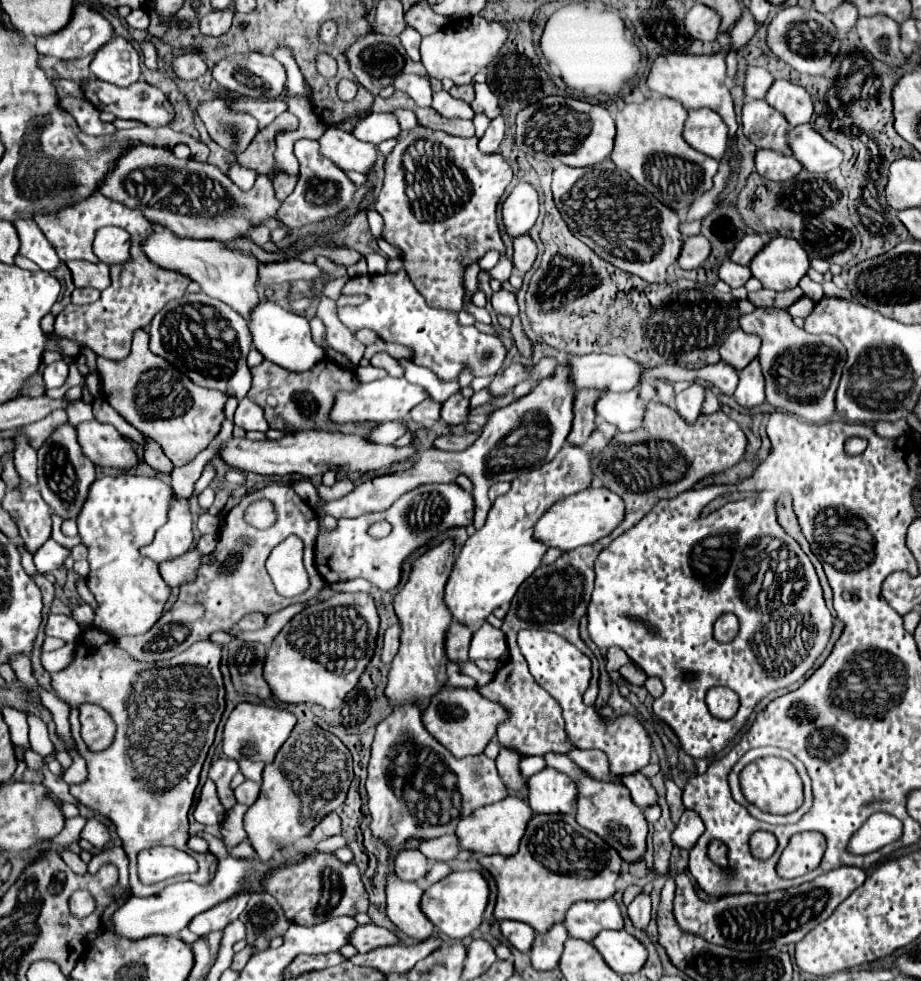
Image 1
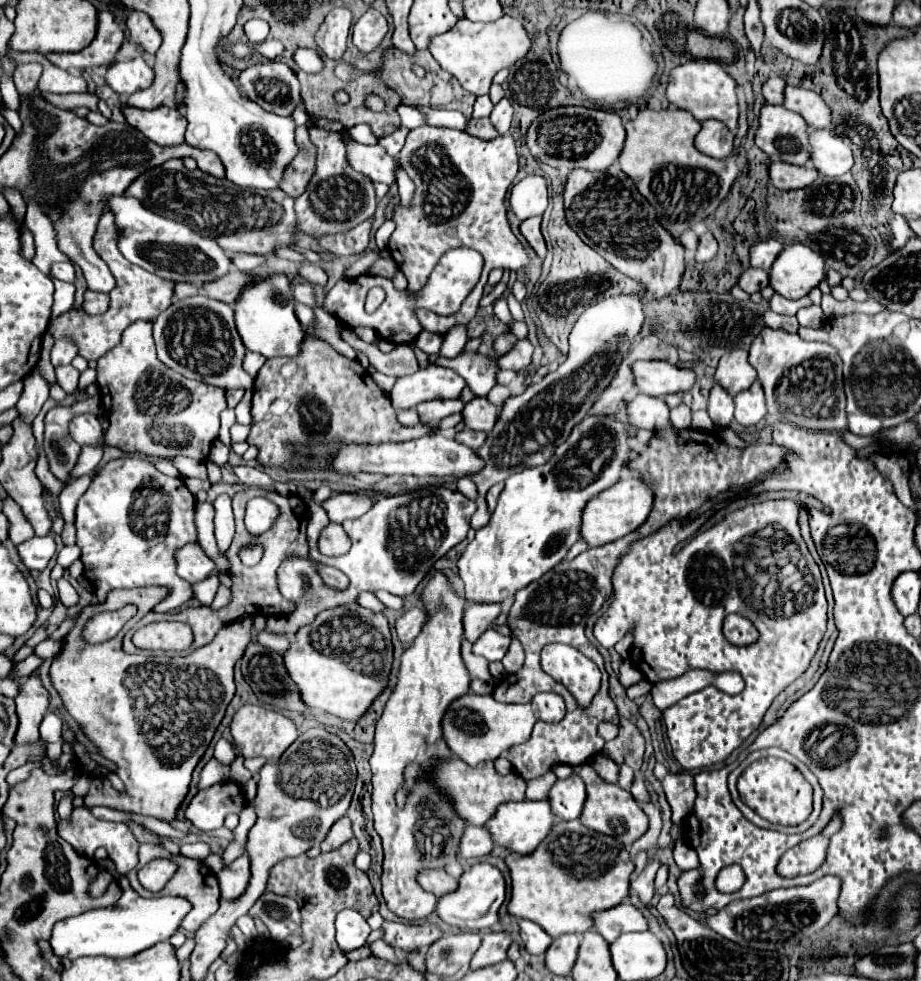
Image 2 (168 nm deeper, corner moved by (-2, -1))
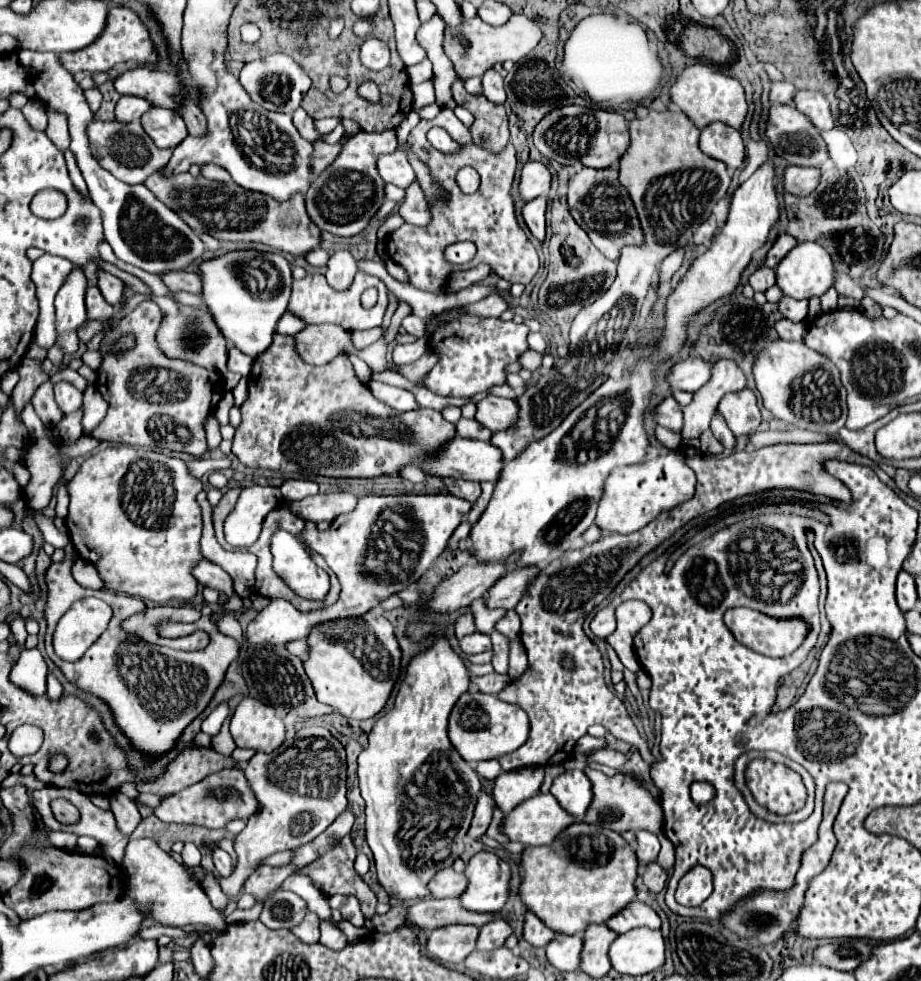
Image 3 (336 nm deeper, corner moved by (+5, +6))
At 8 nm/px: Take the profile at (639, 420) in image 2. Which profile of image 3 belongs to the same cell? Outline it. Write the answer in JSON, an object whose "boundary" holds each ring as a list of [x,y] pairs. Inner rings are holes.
{"boundary":[[[668,396],[668,398],[656,408],[654,420],[656,420],[660,426],[664,426],[664,428],[668,428],[668,430],[672,430],[672,432],[680,432],[680,430],[682,430],[682,424],[684,424],[680,404],[678,404],[672,396]]]}

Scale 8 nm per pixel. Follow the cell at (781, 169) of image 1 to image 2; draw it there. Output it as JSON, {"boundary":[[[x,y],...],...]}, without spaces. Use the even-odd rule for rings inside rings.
{"boundary":[[[779,161],[769,163],[769,179],[771,185],[775,185],[777,189],[801,189],[811,185],[817,179],[817,169],[815,167],[799,167],[799,165],[783,165]]]}

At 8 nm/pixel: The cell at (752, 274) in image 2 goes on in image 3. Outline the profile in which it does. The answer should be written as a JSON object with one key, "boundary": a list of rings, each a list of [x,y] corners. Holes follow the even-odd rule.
{"boundary":[[[758,268],[752,276],[750,276],[750,286],[756,292],[766,292],[770,286],[776,284],[776,272],[772,268]]]}

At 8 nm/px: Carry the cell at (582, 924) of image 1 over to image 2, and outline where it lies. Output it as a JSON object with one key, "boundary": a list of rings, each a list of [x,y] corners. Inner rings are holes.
{"boundary":[[[623,901],[623,905],[615,905],[615,909],[607,909],[607,913],[595,913],[593,931],[611,943],[621,933],[647,931],[647,919],[631,903]]]}

